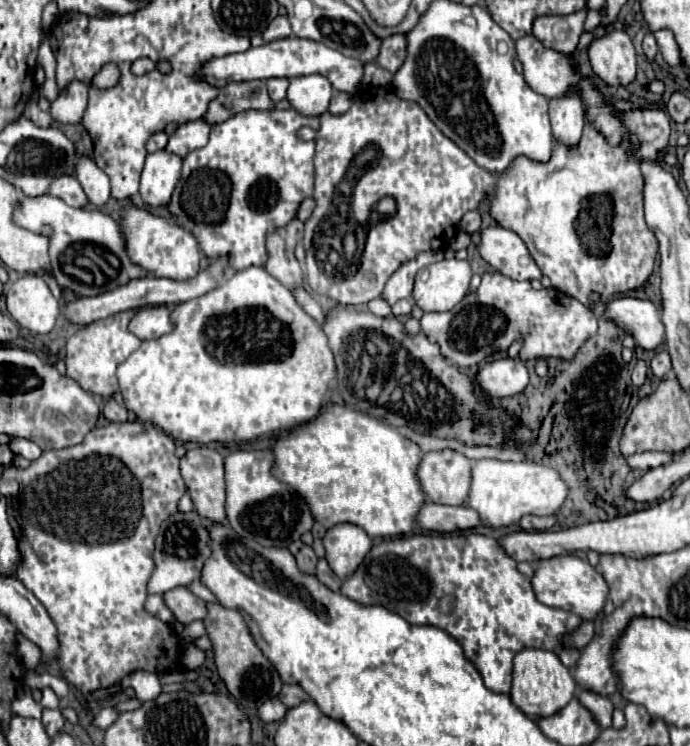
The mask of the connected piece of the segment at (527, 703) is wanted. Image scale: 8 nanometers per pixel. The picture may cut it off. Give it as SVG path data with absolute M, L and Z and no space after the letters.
M523 649L513 659L513 681L511 681L511 703L527 717L549 717L565 707L577 691L577 683L569 669L561 663L559 655L545 649Z

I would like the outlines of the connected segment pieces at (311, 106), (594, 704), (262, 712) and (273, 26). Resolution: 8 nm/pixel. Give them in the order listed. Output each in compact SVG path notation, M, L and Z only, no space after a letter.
M305 75L291 79L287 99L295 111L305 117L319 117L327 111L333 87L323 75Z
M579 691L577 695L579 703L589 709L589 713L593 715L593 719L597 721L597 725L601 729L611 727L611 713L613 713L613 705L609 699L601 697L601 695L593 695L591 691Z
M273 697L273 699L267 699L259 707L259 717L265 723L273 723L273 721L281 721L285 717L285 711L287 711L287 707L277 697Z
M277 15L277 17L269 23L269 27L265 29L263 39L265 39L265 43L269 43L269 41L285 39L285 37L291 37L291 25L289 25L289 19Z

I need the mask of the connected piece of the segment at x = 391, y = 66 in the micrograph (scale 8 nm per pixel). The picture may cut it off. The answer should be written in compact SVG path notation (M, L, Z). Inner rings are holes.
M393 35L393 37L383 39L379 55L377 55L377 65L395 73L403 61L405 61L405 37Z

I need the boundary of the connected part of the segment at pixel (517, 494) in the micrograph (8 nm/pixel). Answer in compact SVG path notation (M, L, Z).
M479 459L473 463L471 489L465 507L479 513L483 525L499 529L519 523L523 515L555 515L567 497L567 485L559 473L539 463L511 463L497 459Z

